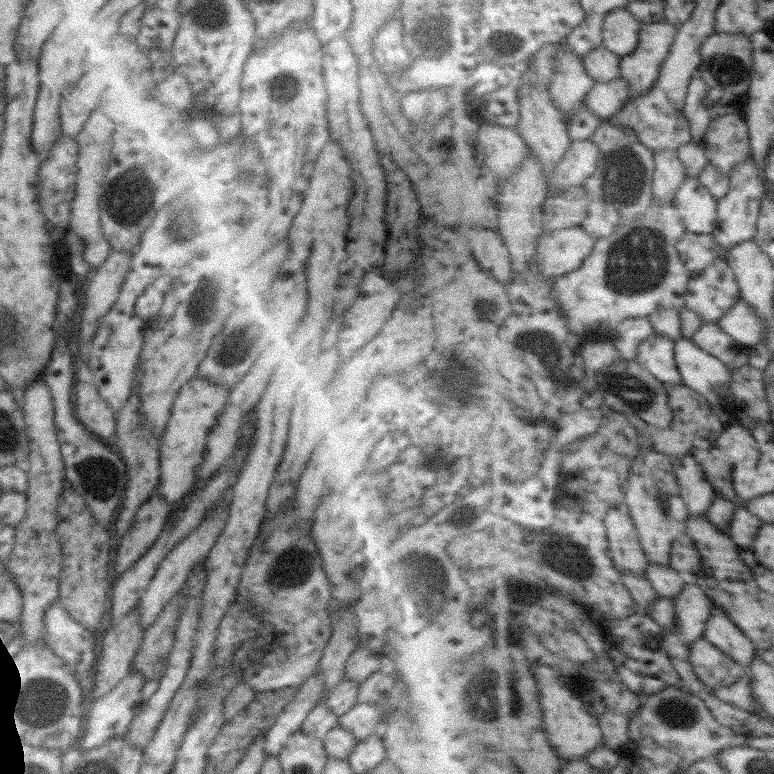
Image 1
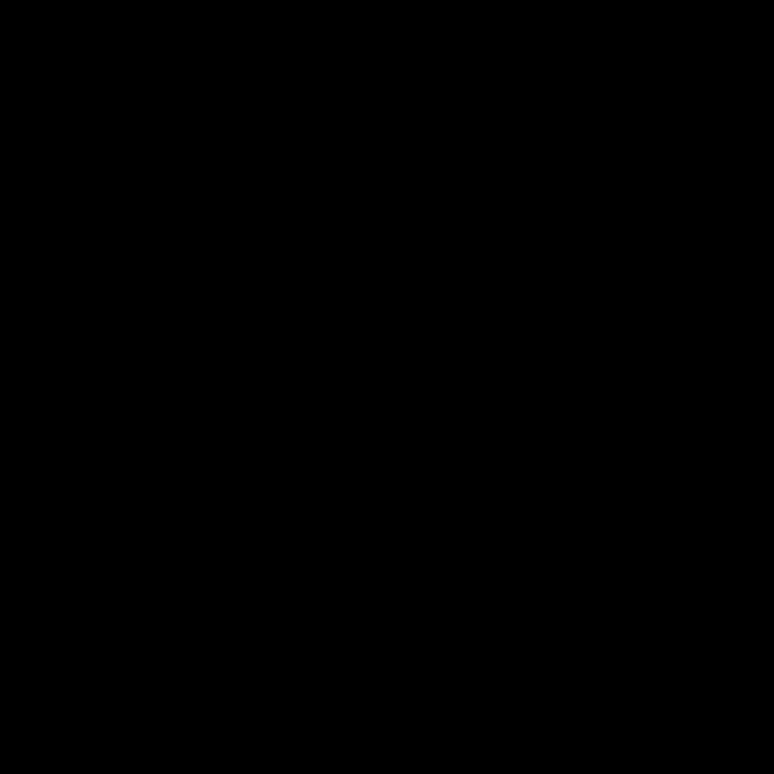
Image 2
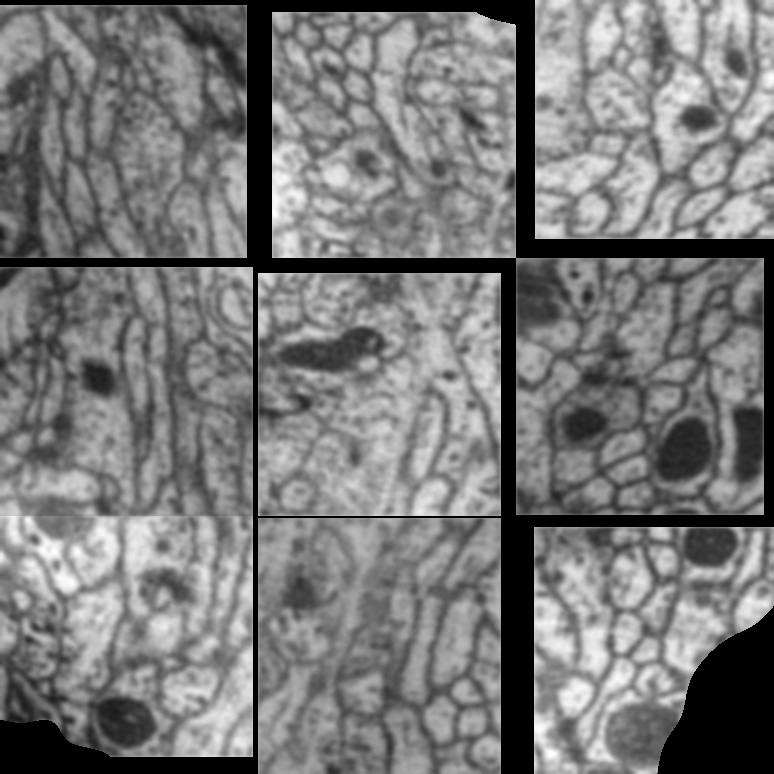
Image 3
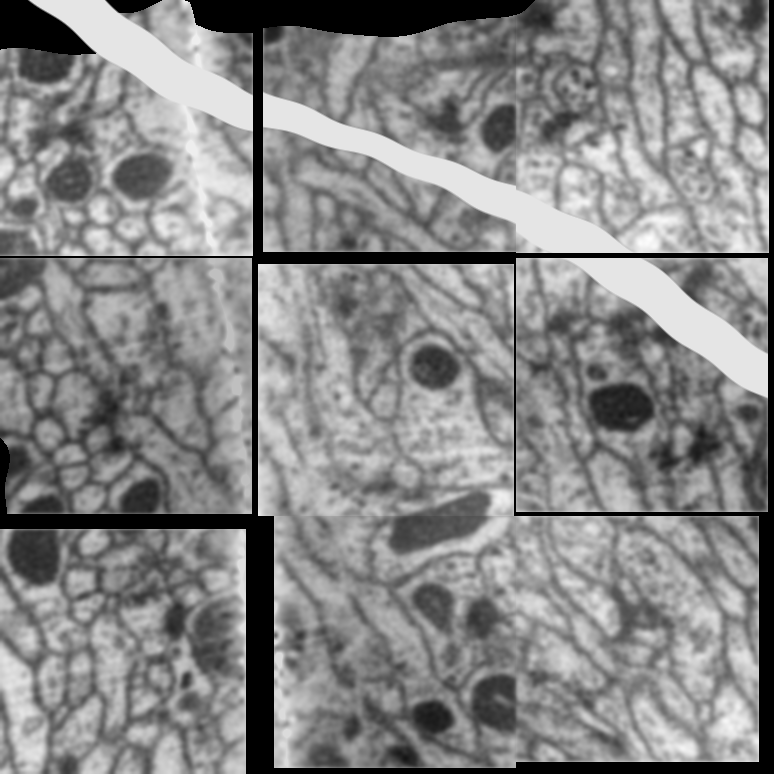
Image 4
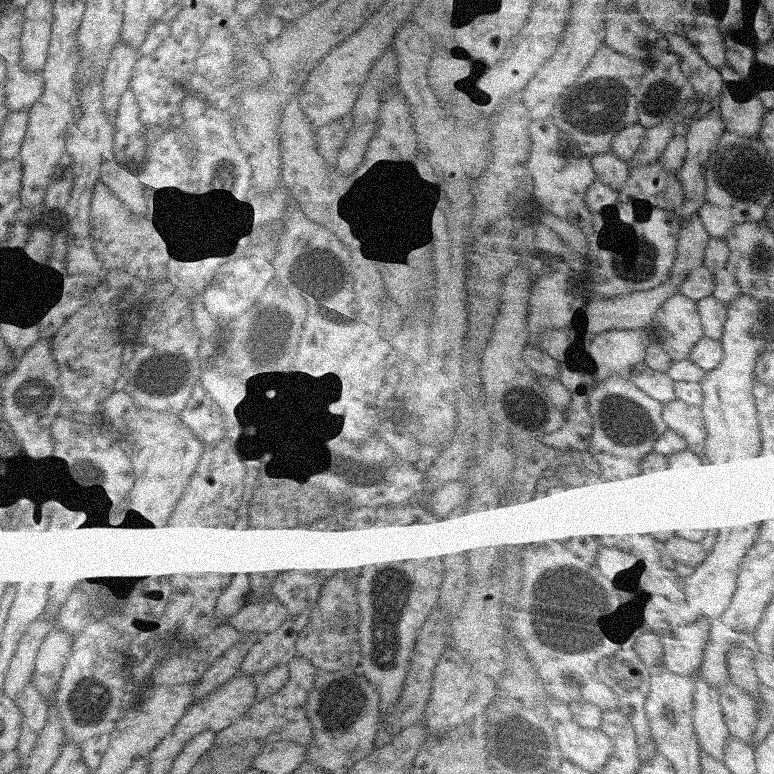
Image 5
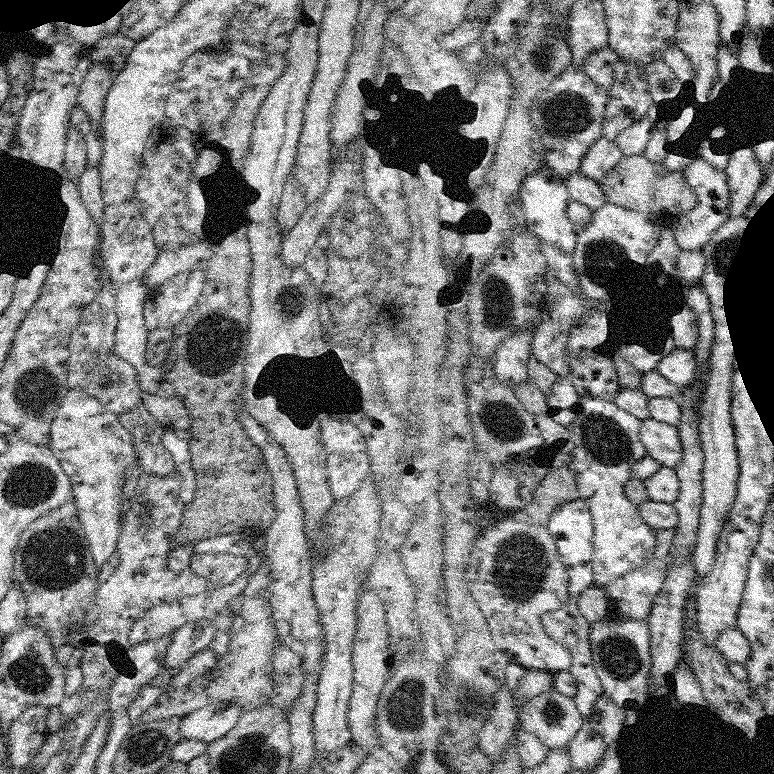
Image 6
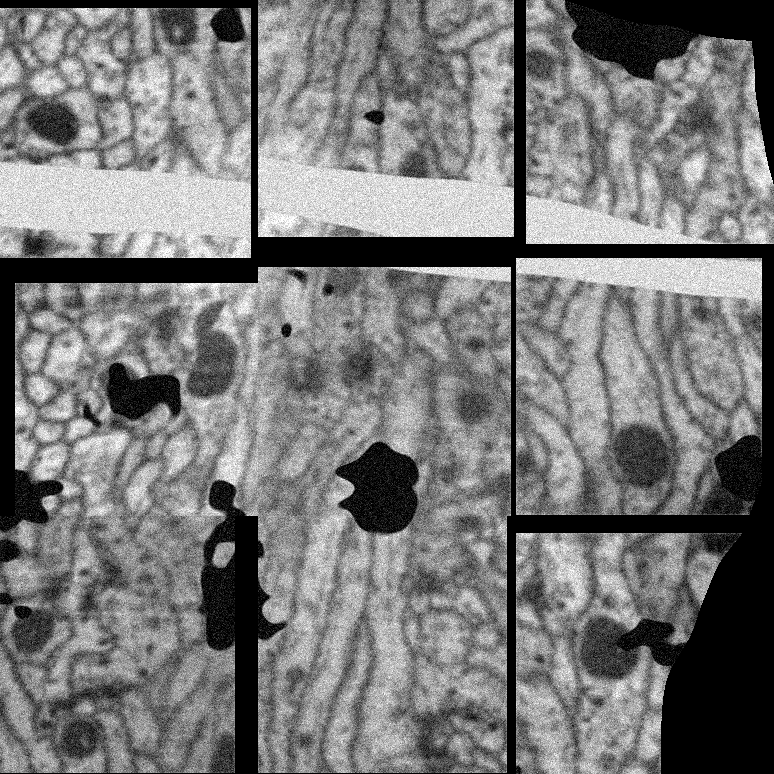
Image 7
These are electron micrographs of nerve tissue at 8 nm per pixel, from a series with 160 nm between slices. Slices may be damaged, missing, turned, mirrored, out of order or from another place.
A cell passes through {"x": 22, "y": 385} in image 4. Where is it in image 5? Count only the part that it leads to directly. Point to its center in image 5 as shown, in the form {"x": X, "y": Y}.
{"x": 735, "y": 440}

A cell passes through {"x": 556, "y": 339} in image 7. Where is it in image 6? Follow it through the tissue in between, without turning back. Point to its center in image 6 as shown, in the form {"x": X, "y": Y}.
{"x": 168, "y": 264}

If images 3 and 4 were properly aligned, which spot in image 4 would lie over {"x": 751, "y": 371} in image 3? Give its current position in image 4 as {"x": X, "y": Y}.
{"x": 8, "y": 645}

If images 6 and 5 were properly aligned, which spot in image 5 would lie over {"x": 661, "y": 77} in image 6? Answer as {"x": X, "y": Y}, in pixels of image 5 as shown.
{"x": 691, "y": 63}

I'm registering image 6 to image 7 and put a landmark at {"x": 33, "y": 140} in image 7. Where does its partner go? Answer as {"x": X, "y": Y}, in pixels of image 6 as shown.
{"x": 680, "y": 197}

